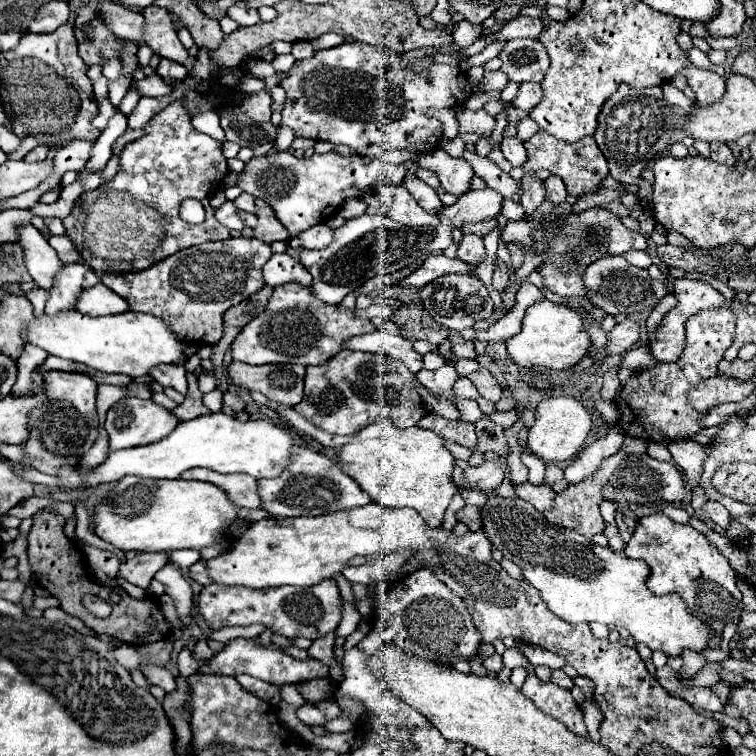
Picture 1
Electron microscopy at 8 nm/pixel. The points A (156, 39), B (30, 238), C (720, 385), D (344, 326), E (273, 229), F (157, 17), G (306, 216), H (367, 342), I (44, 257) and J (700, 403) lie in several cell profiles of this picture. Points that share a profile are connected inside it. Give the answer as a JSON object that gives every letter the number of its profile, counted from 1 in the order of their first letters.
{"A":1,"B":2,"C":3,"D":4,"E":5,"F":1,"G":6,"H":7,"I":2,"J":3}

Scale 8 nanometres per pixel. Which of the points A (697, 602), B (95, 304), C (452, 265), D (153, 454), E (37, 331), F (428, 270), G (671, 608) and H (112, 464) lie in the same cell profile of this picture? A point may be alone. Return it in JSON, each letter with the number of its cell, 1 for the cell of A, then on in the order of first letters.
{"A":1,"B":2,"C":3,"D":4,"E":5,"F":3,"G":6,"H":4}

